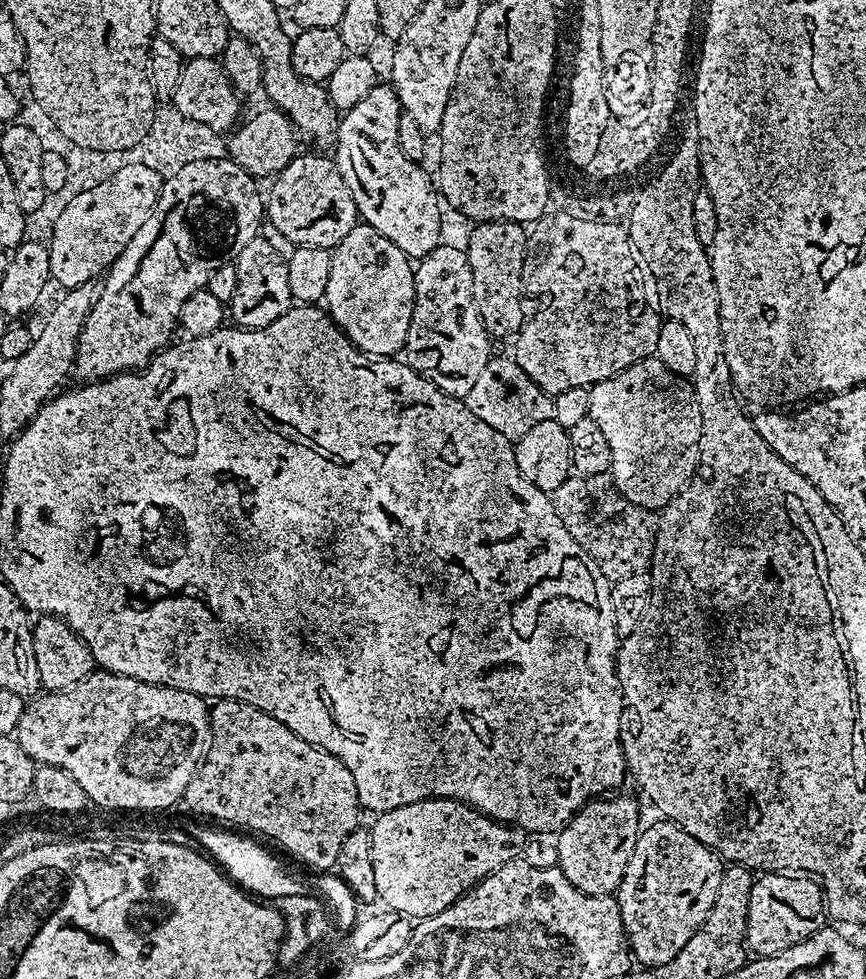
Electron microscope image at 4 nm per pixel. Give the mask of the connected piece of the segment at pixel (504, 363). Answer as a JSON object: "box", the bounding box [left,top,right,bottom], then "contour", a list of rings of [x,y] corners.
{"box":[463,354,554,442],"contour":[[[499,354],[493,355],[488,361],[486,370],[478,377],[478,382],[470,389],[470,394],[463,396],[464,405],[474,414],[474,418],[482,418],[490,430],[498,430],[507,440],[513,442],[529,433],[538,422],[554,420],[554,402],[534,382],[530,382],[530,374],[516,364],[515,359]]]}

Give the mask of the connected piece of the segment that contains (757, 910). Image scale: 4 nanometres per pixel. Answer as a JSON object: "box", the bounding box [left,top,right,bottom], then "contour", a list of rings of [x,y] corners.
{"box":[744,874,826,957],"contour":[[[764,874],[752,885],[744,943],[753,957],[777,956],[825,924],[826,897],[815,879],[804,874]]]}

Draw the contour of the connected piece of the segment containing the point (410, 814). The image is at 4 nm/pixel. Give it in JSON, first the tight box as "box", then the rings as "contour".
{"box":[370,800,518,918],"contour":[[[419,800],[410,806],[379,813],[373,820],[376,821],[370,824],[370,831],[374,842],[374,883],[378,885],[380,900],[388,903],[393,913],[409,918],[436,916],[494,870],[518,856],[510,841],[496,840],[495,834],[488,832],[489,825],[473,809],[458,806],[454,800]]]}

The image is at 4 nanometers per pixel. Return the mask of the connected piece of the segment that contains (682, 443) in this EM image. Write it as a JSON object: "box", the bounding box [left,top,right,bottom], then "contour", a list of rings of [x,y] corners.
{"box":[589,358,702,510],"contour":[[[655,358],[640,360],[634,366],[630,366],[626,370],[619,372],[617,376],[606,378],[602,382],[592,385],[590,389],[590,410],[589,417],[598,422],[598,430],[602,430],[602,434],[606,434],[607,440],[610,442],[610,454],[612,455],[612,471],[610,473],[611,483],[619,492],[627,498],[634,506],[645,510],[664,510],[671,505],[672,501],[684,491],[684,487],[692,481],[697,468],[700,466],[700,439],[702,438],[702,414],[698,410],[698,402],[695,395],[687,387],[682,385],[681,377],[676,376],[670,370],[666,370],[666,366],[662,366],[662,362]]]}

